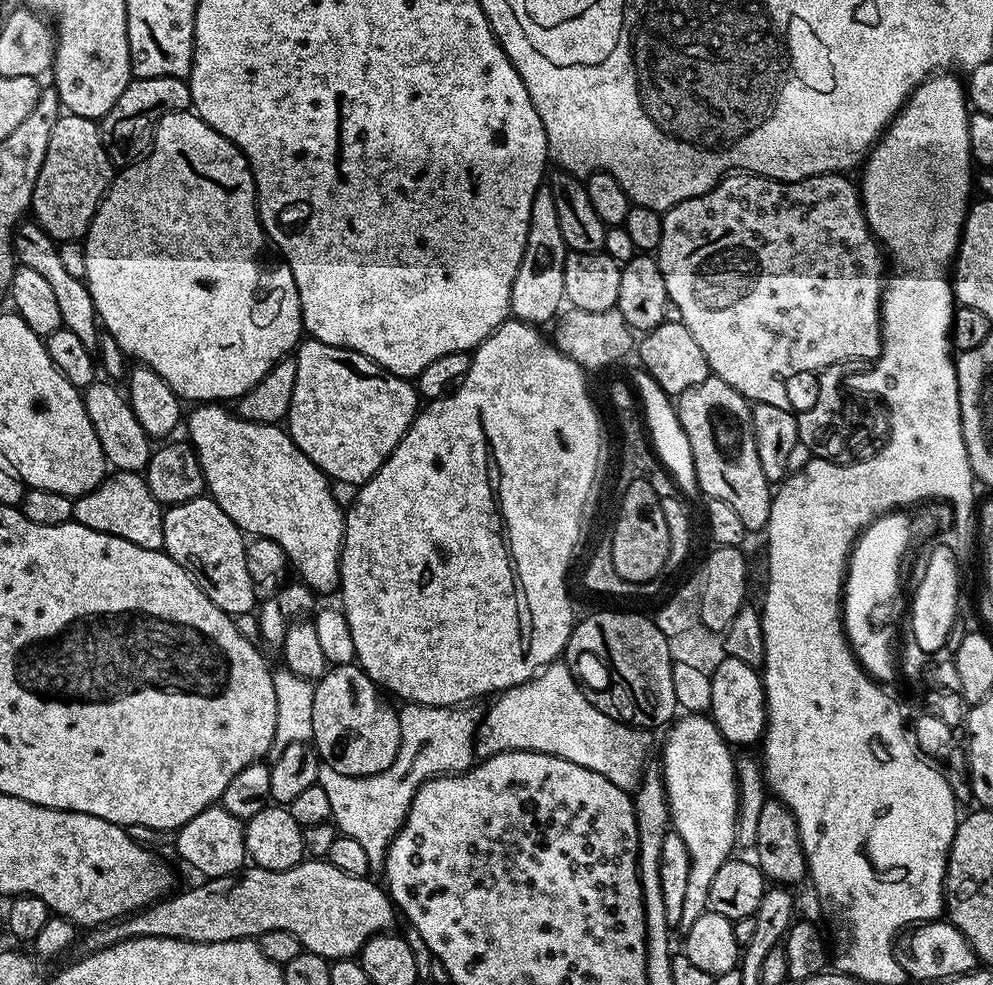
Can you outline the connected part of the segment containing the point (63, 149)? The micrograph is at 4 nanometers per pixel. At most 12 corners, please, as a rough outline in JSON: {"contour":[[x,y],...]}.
{"contour":[[61,115],[31,215],[80,240],[114,175],[97,121]]}

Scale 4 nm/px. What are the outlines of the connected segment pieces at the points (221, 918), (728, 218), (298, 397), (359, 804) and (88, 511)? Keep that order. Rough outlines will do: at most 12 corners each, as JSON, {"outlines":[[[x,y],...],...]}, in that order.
{"outlines":[[[324,858],[213,876],[87,929],[226,942],[286,930],[331,962],[397,909]],[[729,174],[654,255],[709,373],[880,356],[886,256],[844,174]],[[349,348],[295,349],[293,442],[333,481],[384,465],[418,393]],[[405,703],[398,754],[353,779],[321,763],[339,835],[383,869],[416,791],[477,759],[482,712]],[[139,472],[105,475],[72,520],[164,547],[165,509]]]}

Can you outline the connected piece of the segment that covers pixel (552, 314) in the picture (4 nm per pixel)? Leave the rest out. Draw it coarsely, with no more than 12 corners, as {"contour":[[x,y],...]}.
{"contour":[[551,187],[534,194],[510,294],[515,319],[544,326],[566,300],[568,247]]}

